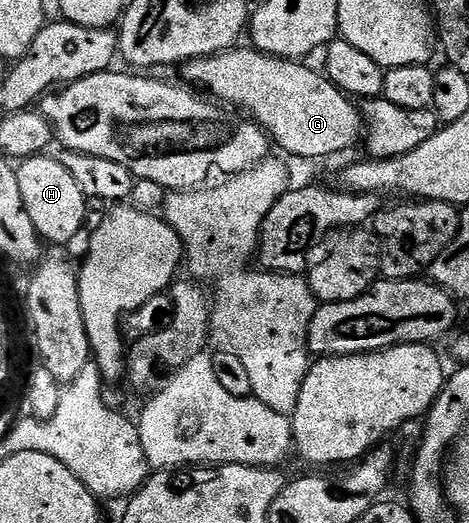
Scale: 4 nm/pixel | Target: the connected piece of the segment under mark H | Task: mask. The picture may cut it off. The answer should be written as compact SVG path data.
M49 154L27 156L16 164L18 186L22 190L22 202L26 202L26 214L30 214L30 222L45 240L53 240L53 245L64 246L80 232L84 224L84 191L74 182L74 174L65 166L63 159L56 160Z

